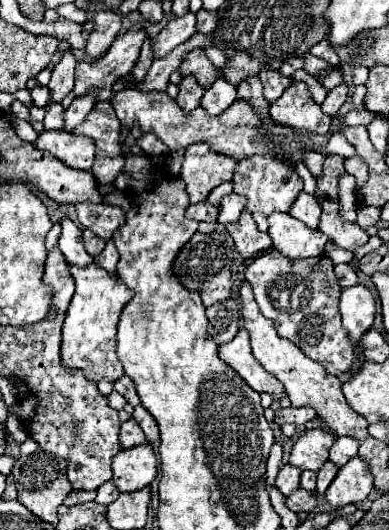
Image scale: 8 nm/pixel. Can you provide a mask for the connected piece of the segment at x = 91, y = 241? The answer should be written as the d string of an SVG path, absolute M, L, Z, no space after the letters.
M85 230L85 250L87 250L91 256L97 256L103 248L105 248L105 242L103 242L103 240L97 240L97 236L93 236L93 232Z

